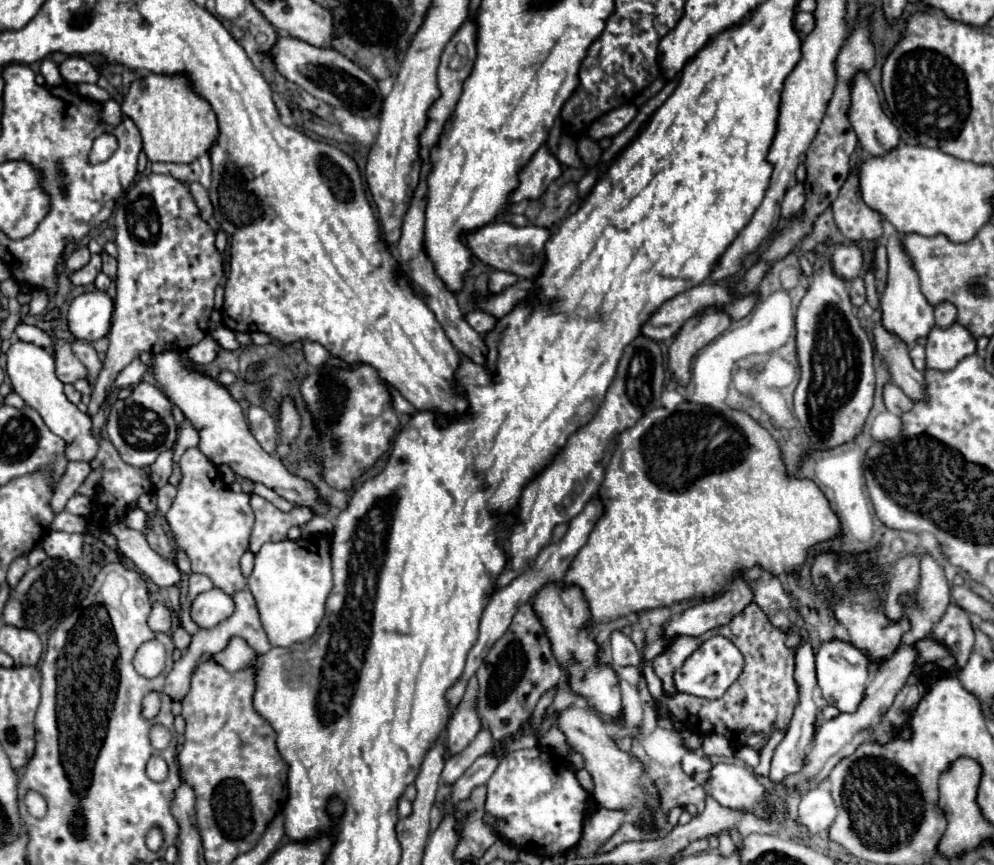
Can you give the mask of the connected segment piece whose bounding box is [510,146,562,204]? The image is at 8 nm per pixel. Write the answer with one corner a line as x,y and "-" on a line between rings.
542,146
530,158
530,162
520,170
518,186
510,194
510,202
518,204
522,200
536,200
536,198
540,198
546,192
548,184
560,176
560,172
562,170
560,170
558,160
548,152
546,146

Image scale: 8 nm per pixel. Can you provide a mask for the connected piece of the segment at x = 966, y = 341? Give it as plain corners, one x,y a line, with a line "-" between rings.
954,324
946,330
936,326
928,334
926,368
938,370
938,372
950,372
952,368
956,368
956,364
962,358
974,352
976,352
976,340
964,326

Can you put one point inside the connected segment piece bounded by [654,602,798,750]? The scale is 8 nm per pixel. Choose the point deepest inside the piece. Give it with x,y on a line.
761,701

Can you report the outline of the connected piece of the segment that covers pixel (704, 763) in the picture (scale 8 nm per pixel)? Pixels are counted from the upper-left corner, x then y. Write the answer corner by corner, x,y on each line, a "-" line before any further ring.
686,752
682,758
682,770
688,776
706,776
710,768
712,768
712,762
698,752

